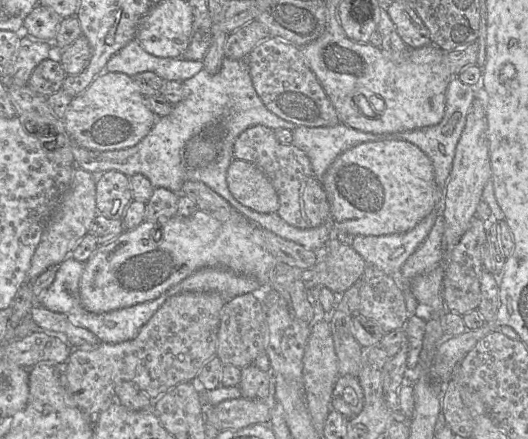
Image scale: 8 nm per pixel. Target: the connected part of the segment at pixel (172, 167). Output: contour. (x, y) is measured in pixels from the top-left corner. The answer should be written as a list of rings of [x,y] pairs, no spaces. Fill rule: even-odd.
[[[224,57],[217,74],[211,75],[203,68],[193,77],[183,81],[183,87],[184,98],[174,104],[169,115],[157,117],[147,135],[132,147],[108,151],[90,150],[80,146],[70,137],[75,168],[81,168],[95,176],[109,170],[119,171],[129,178],[134,174],[143,174],[154,188],[166,188],[178,195],[186,180],[198,180],[261,228],[300,244],[308,250],[316,252],[326,250],[328,242],[333,237],[330,222],[315,228],[300,229],[286,223],[277,213],[259,213],[243,206],[228,189],[227,170],[234,159],[233,145],[240,133],[255,125],[266,126],[272,130],[284,128],[290,131],[297,127],[296,124],[283,120],[265,107],[253,87],[247,59],[233,60]],[[199,136],[206,136],[212,141],[215,157],[205,166],[191,168],[184,160],[184,149],[191,139]]]

